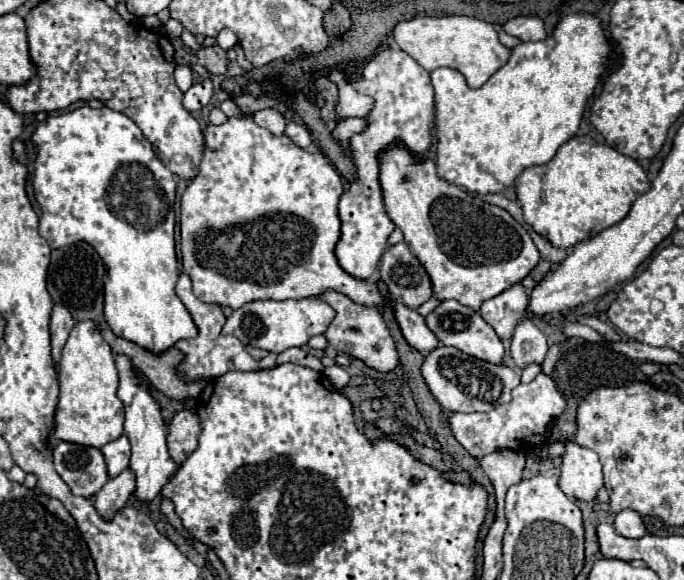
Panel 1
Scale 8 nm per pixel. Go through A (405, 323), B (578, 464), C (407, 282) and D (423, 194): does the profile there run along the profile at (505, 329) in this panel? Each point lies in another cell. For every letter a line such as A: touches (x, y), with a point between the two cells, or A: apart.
A: apart
B: apart
C: apart
D: touches (498, 293)

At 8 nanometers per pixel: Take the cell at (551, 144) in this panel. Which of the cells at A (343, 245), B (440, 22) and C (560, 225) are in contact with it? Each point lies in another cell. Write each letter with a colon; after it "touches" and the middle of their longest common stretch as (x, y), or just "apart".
A: touches (433, 104)
B: touches (465, 78)
C: touches (548, 161)

